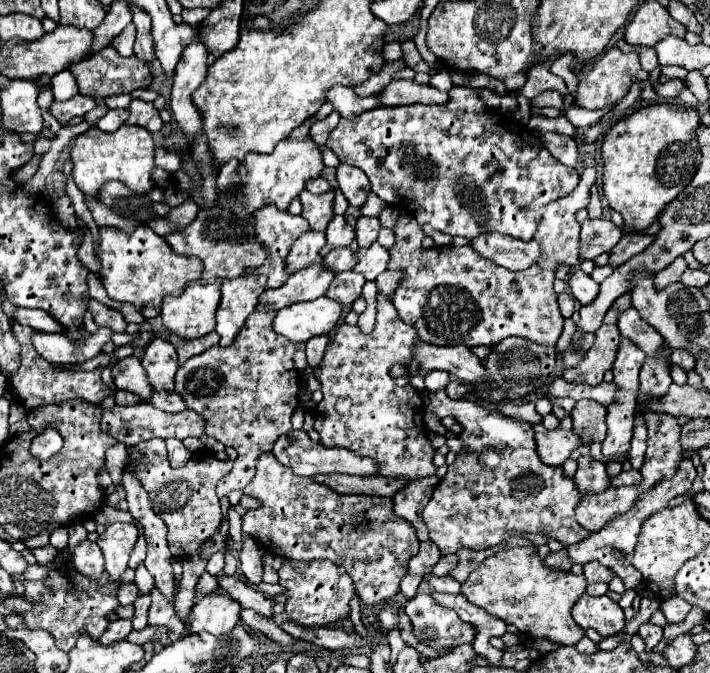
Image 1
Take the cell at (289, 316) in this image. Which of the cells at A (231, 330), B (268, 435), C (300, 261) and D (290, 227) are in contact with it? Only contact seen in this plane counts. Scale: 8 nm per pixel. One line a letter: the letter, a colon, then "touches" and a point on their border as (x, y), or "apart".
A: apart
B: touches (279, 333)
C: apart
D: apart

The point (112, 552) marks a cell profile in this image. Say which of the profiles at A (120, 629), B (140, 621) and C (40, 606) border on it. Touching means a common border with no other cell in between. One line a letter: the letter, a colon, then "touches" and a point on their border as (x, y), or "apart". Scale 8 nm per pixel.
A: apart
B: apart
C: touches (112, 581)

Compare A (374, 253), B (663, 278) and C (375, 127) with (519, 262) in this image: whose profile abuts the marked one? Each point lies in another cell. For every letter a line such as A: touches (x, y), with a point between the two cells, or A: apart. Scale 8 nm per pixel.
A: apart
B: apart
C: touches (501, 234)

